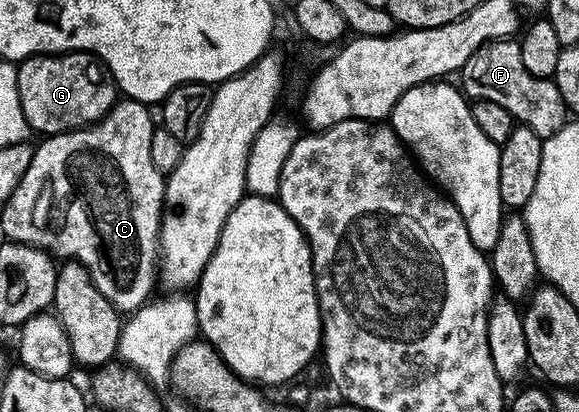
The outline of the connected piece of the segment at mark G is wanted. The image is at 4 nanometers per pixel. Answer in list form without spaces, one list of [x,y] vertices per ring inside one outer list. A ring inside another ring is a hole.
[[[67,52],[65,54],[36,54],[17,63],[20,108],[28,120],[31,131],[39,135],[66,134],[69,130],[80,130],[99,122],[116,101],[116,83],[93,54]]]

